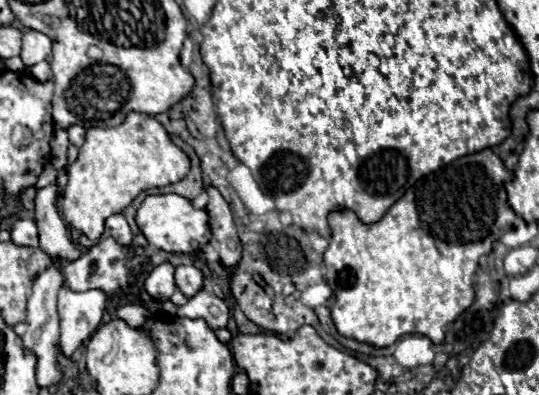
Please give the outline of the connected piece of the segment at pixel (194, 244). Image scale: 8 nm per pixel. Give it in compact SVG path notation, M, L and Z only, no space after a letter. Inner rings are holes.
M150 195L142 201L136 213L136 225L150 245L168 253L198 253L210 241L208 213L194 209L192 203L182 195Z

